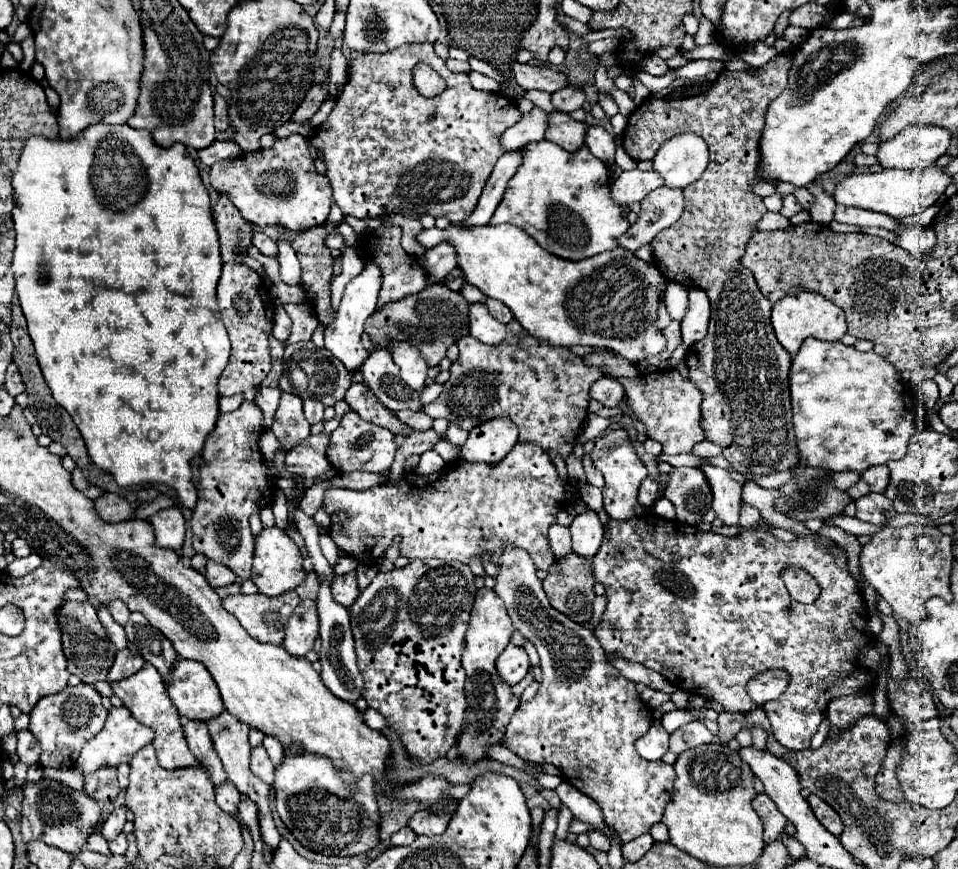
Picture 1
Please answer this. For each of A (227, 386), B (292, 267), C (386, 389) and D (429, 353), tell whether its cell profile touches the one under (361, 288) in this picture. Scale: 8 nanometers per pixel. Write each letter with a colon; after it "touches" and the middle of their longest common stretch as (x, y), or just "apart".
A: apart
B: apart
C: touches (363, 361)
D: touches (367, 318)

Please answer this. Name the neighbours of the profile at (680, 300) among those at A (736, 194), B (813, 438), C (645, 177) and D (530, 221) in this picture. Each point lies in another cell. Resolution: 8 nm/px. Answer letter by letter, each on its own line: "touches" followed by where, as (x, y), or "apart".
A: touches (679, 283)
B: apart
C: apart
D: apart

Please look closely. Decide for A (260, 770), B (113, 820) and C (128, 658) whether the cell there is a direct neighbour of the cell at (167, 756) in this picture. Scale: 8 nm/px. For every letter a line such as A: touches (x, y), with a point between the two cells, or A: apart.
A: apart
B: apart
C: touches (129, 675)

